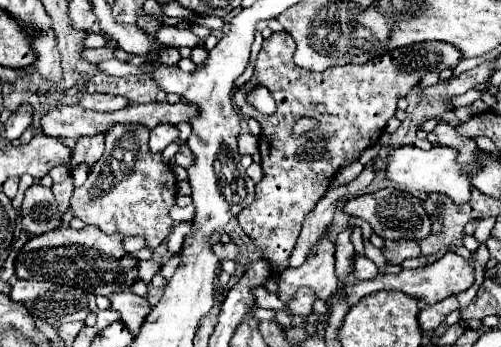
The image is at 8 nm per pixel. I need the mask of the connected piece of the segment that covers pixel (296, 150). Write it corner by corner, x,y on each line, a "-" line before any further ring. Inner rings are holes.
272,33
262,43
252,79
234,93
234,103
240,111
256,117
262,125
260,157
264,171
264,179
256,183
254,201
238,213
238,223
260,249
260,257
268,261
274,275
290,267
288,259
304,217
316,207
334,175
358,161
362,151
380,139
388,119
396,113
396,101
420,83
422,73
454,69
462,59
462,53
450,43
426,41
388,51
388,55
374,57
362,65
344,65
314,73
292,61
294,49
296,43
288,33
-
256,83
268,87
276,99
278,111
274,115
262,115
246,103
246,93
-
302,117
316,119
318,125
304,135
294,135
292,129

